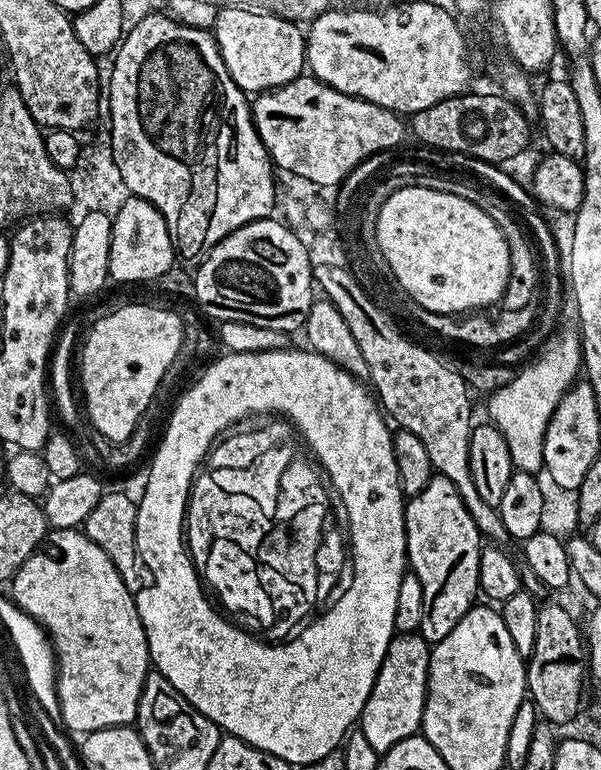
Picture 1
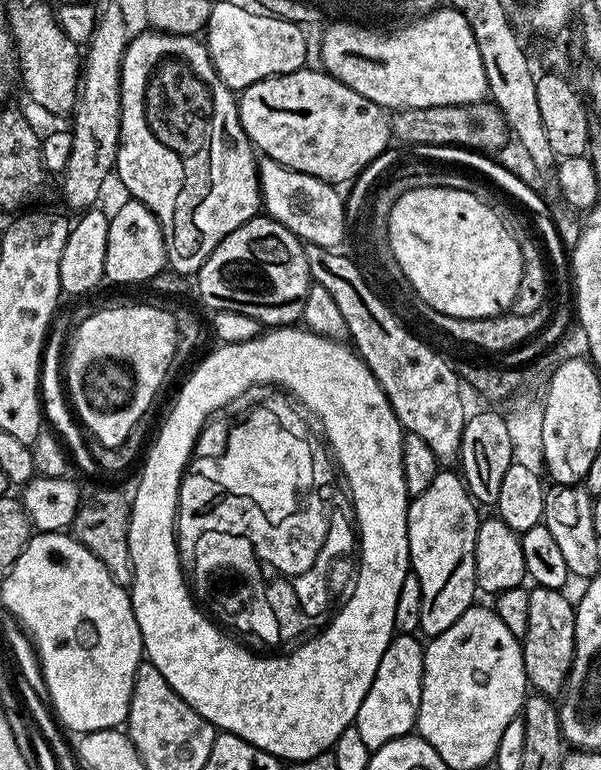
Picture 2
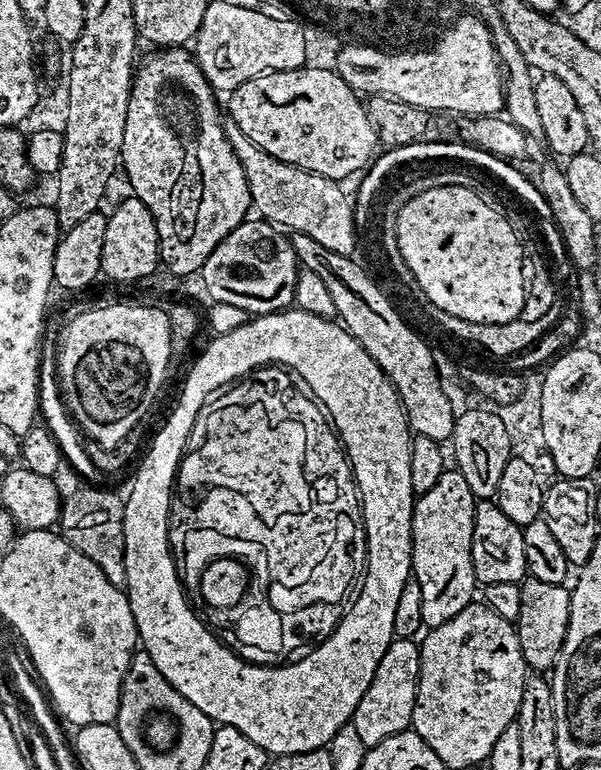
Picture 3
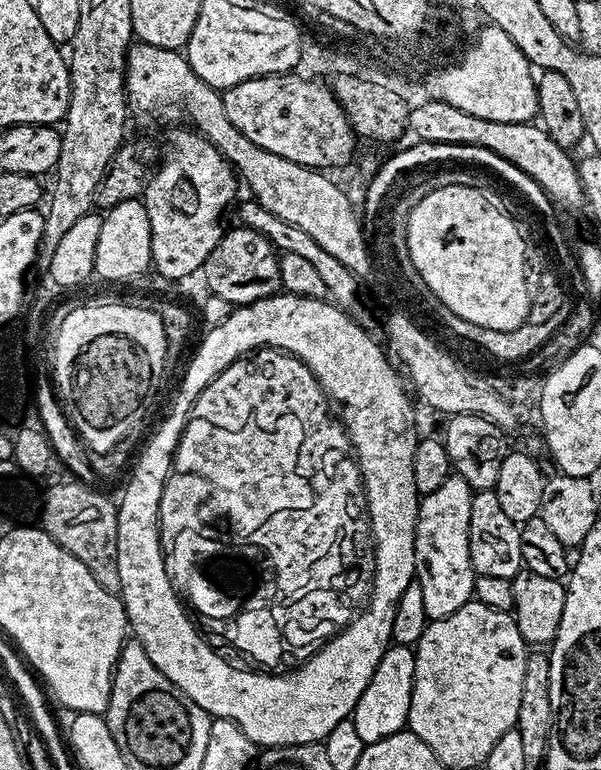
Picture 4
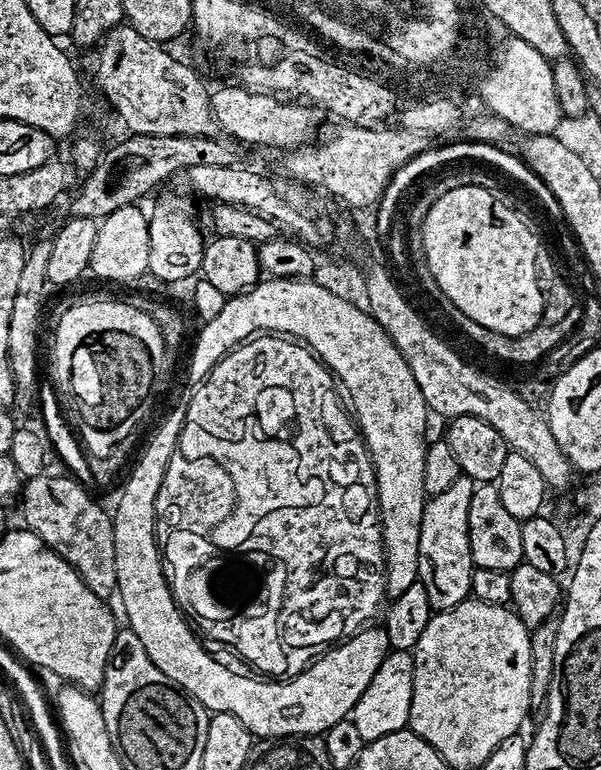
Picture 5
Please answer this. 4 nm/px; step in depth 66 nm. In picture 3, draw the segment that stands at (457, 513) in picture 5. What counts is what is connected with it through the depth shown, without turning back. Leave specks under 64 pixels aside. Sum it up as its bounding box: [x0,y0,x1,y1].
[412,470,478,630]

